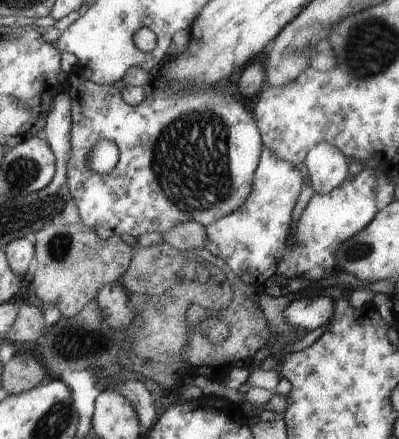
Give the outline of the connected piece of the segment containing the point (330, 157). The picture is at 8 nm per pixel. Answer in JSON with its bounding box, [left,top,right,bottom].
[305,142,350,195]

